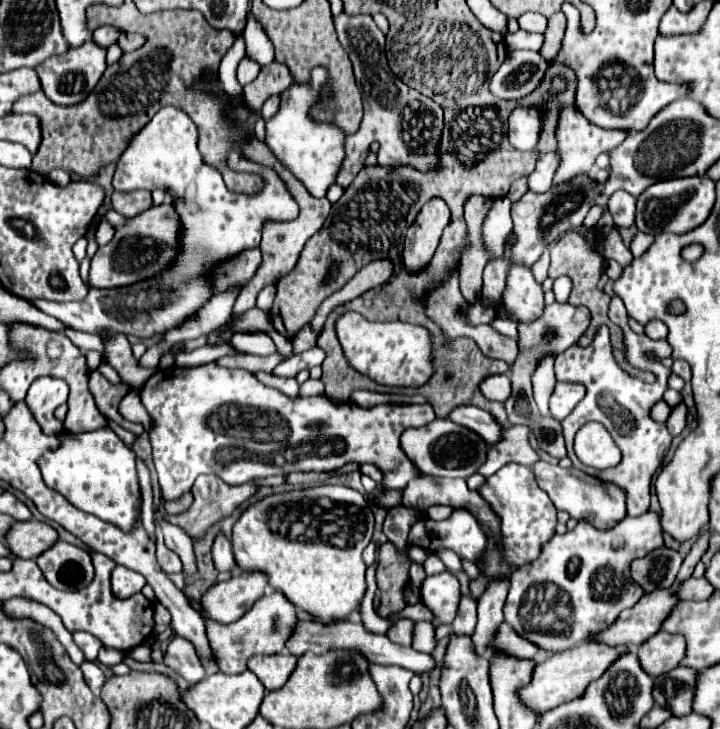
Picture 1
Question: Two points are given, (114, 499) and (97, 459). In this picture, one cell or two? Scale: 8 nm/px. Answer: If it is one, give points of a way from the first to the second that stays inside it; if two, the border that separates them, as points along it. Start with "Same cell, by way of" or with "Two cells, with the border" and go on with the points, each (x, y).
Same cell, by way of (116, 494), (99, 474)

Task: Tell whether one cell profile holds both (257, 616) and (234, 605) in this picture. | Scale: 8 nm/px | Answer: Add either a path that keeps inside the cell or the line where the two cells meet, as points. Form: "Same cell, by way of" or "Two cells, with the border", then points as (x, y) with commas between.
Two cells, with the border (201, 599), (203, 610), (207, 616), (210, 616), (210, 619), (228, 624), (241, 619), (270, 588)

